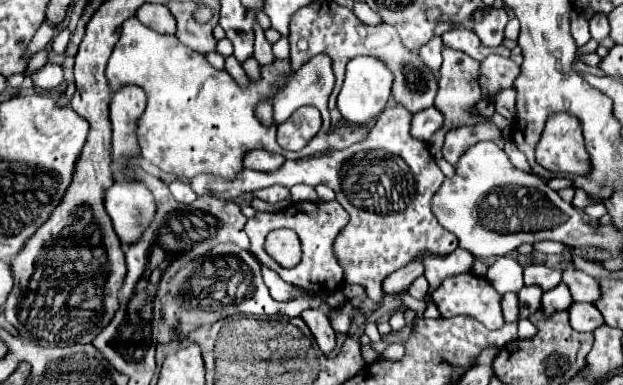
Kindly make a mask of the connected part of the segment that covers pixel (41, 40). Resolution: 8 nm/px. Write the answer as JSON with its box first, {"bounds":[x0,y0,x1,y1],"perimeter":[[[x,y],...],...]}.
{"bounds":[24,23,54,59],"perimeter":[[[42,23],[42,27],[36,31],[36,37],[28,43],[26,51],[24,51],[24,59],[30,59],[34,53],[42,51],[42,47],[46,47],[54,37],[54,27],[50,27],[48,23]]]}

